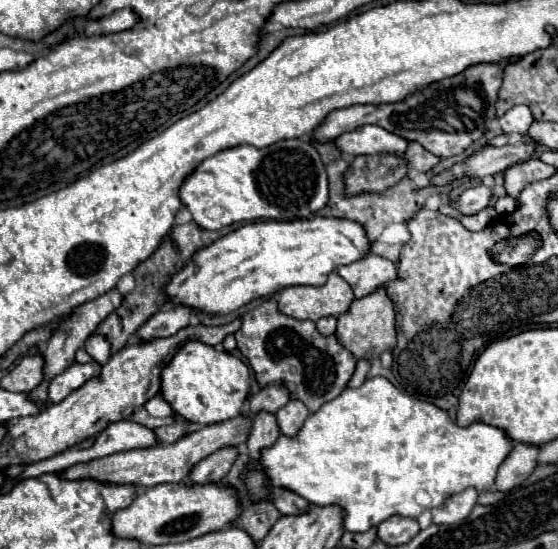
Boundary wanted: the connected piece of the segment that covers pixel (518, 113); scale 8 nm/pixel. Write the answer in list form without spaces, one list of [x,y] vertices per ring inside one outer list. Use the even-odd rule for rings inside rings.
[[[513,106],[499,118],[499,126],[505,134],[511,134],[511,132],[525,134],[529,130],[531,122],[533,122],[533,116],[527,106]]]

